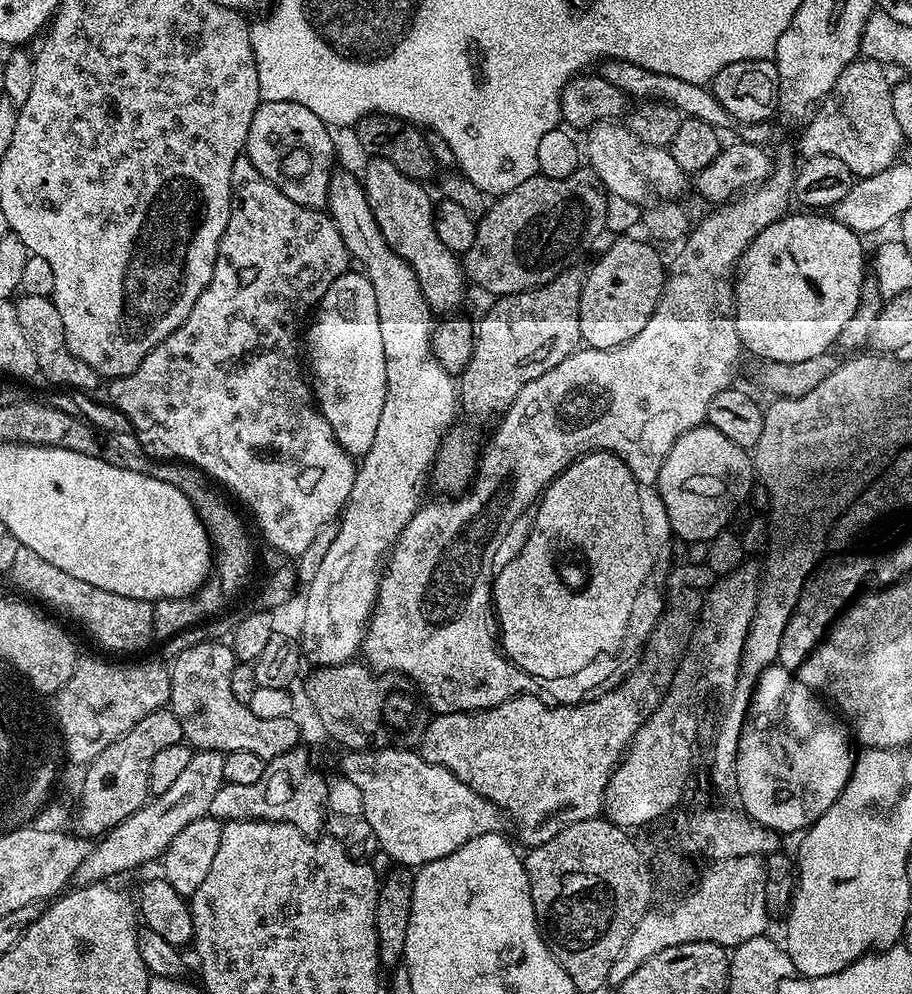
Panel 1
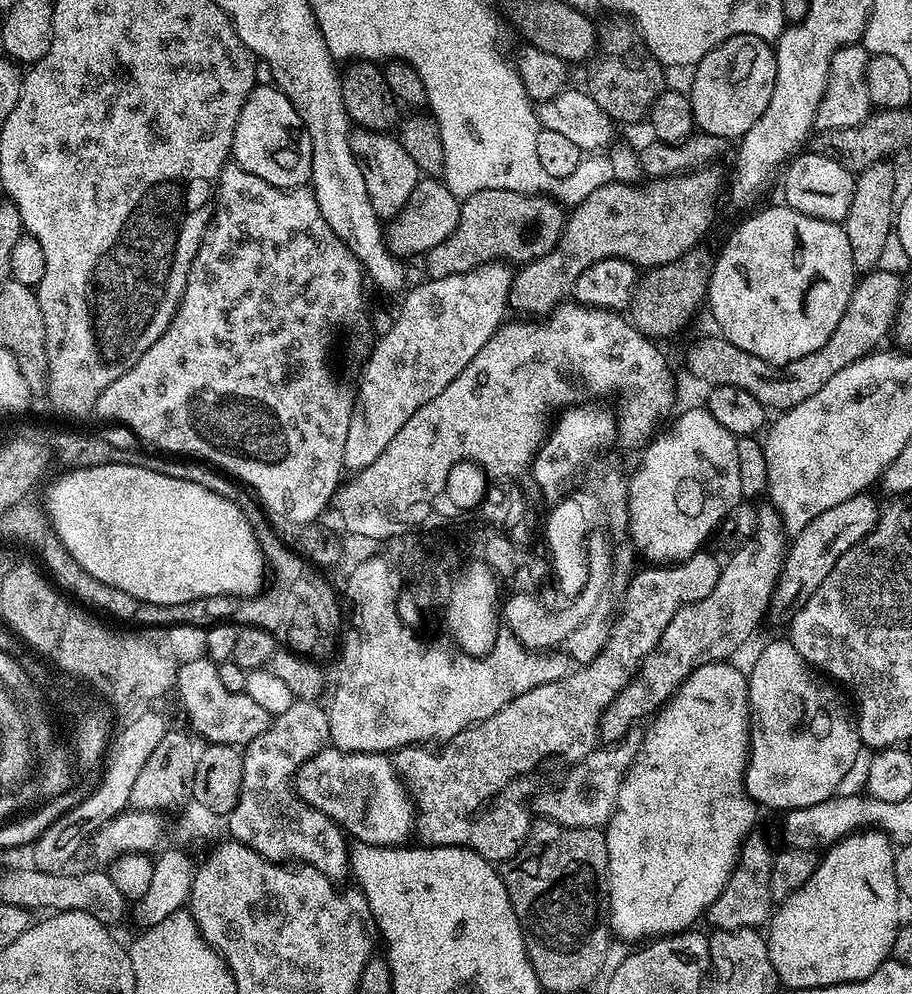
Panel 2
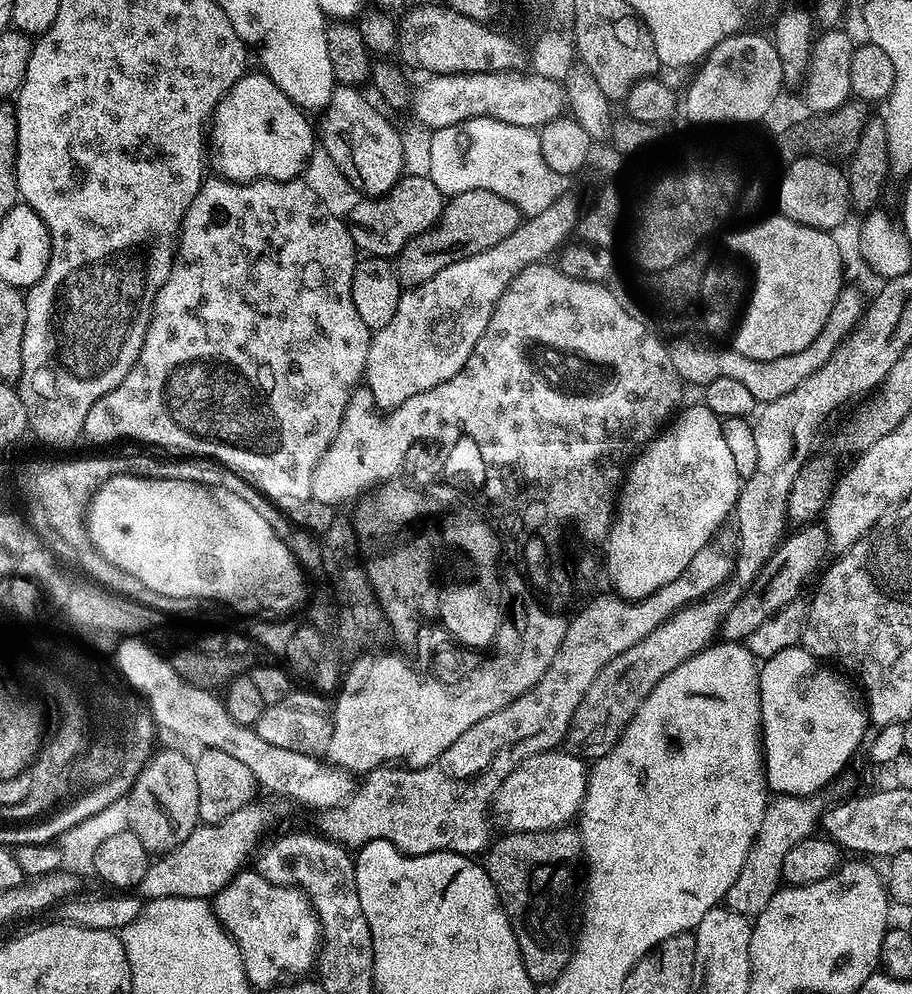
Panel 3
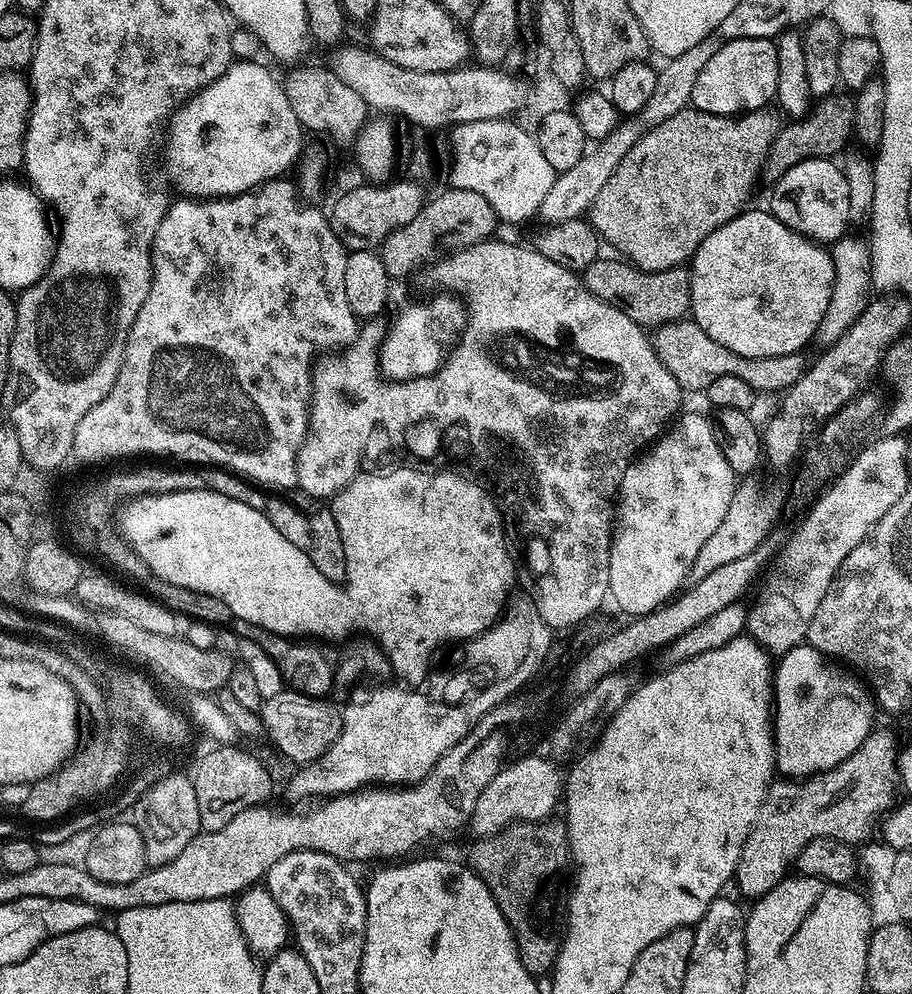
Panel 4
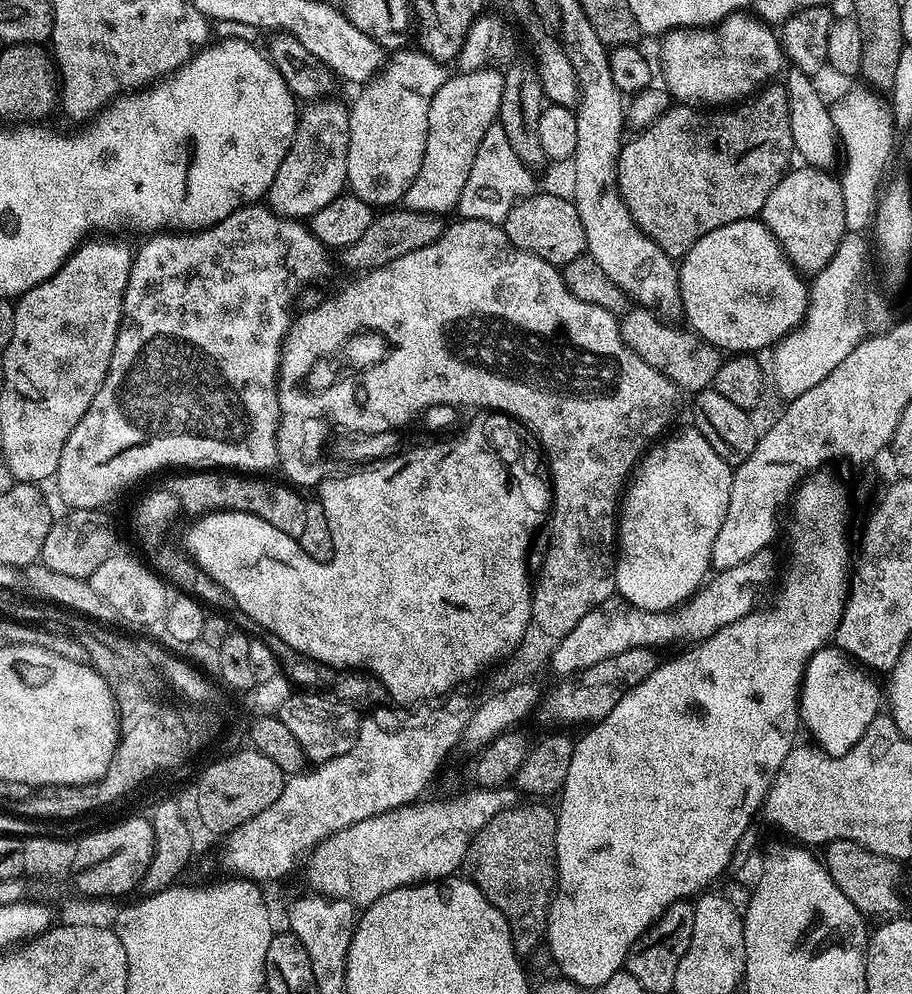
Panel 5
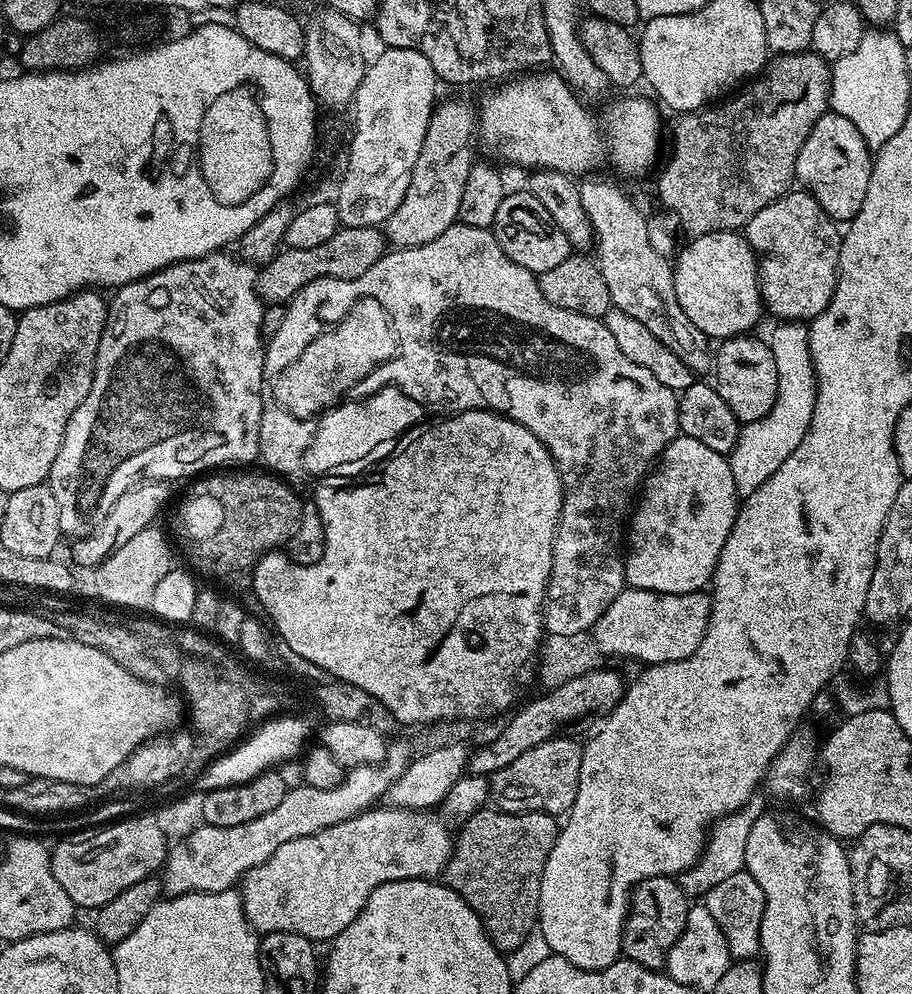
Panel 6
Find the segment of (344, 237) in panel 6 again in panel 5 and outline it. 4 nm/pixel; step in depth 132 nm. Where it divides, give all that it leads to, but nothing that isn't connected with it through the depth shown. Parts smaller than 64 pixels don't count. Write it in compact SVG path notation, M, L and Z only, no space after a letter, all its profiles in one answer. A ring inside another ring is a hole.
M403 206L381 211L362 233L362 238L358 238L358 242L350 246L339 249L338 256L352 274L373 272L376 268L386 266L386 262L394 262L394 258L402 258L402 254L410 254L410 250L422 250L422 246L430 246L430 242L434 242L444 233L446 224L440 220L443 219L439 215L411 212Z

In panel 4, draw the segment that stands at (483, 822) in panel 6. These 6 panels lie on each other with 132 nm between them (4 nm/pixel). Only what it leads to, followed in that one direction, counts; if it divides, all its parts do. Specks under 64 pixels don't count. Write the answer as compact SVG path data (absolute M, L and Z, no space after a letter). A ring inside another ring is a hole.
M563 819L521 820L515 824L507 824L498 834L481 836L475 843L472 853L466 857L467 863L472 871L478 874L478 878L486 882L494 902L498 902L498 910L502 910L516 940L516 949L522 966L526 966L528 973L537 978L543 977L543 972L544 975L551 973L556 967L560 943L564 940L566 885L570 880L568 828Z

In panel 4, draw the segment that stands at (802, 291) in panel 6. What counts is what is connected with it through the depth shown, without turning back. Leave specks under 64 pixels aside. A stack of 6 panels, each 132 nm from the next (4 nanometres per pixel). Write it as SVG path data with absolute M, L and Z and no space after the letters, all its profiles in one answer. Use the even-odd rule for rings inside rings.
M814 158L790 166L773 184L770 211L790 230L808 240L831 246L850 228L850 186L843 167L835 159Z

